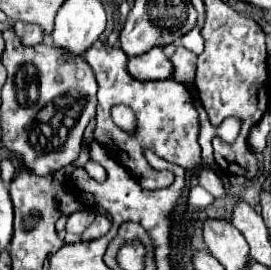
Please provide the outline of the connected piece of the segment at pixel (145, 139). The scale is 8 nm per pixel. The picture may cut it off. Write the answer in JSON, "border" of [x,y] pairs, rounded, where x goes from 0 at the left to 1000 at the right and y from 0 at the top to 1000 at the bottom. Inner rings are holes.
{"border":[[[373,148],[343,156],[328,185],[314,185],[314,222],[351,267],[365,341],[358,341],[358,474],[351,474],[351,519],[432,593],[454,607],[528,696],[616,696],[631,681],[624,637],[572,637],[550,600],[535,593],[528,556],[565,556],[587,585],[624,593],[631,607],[675,615],[683,630],[720,630],[742,615],[742,541],[727,526],[734,511],[734,422],[712,385],[712,363],[697,333],[653,304],[653,296],[609,296],[609,304],[506,304],[469,267],[469,207],[446,193],[446,178],[395,178]],[[424,385],[461,385],[498,415],[506,459],[520,474],[498,474],[506,489],[476,496],[432,474],[432,459],[410,444],[402,407]]]}

